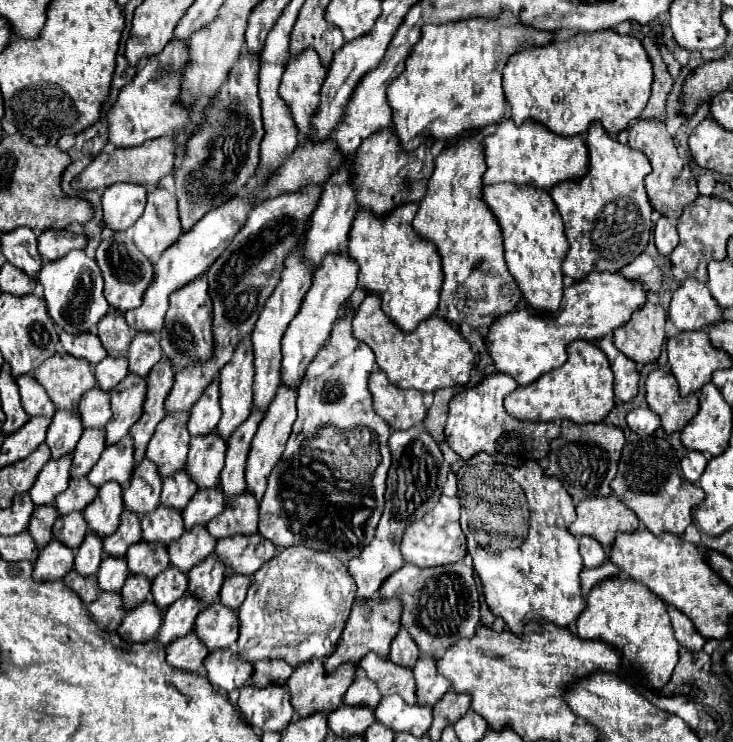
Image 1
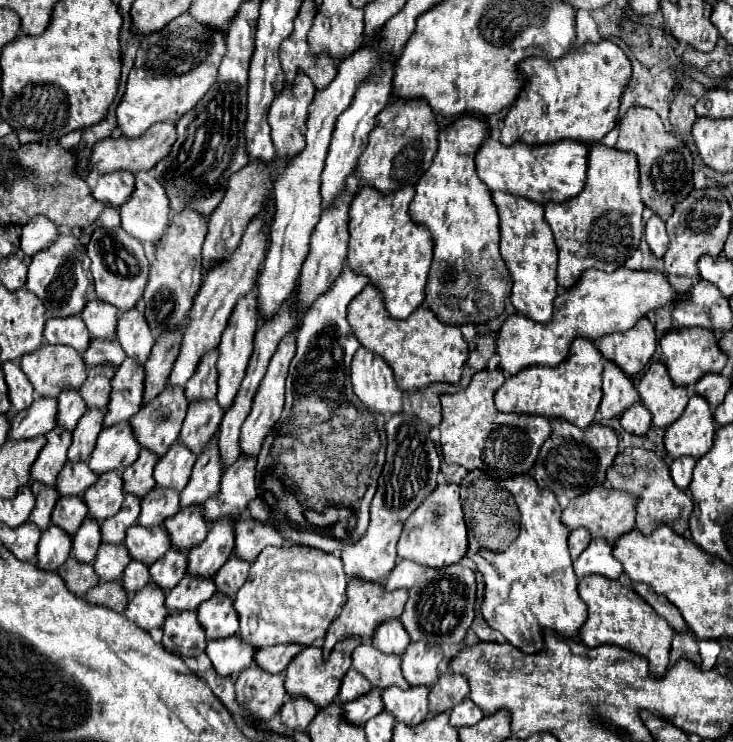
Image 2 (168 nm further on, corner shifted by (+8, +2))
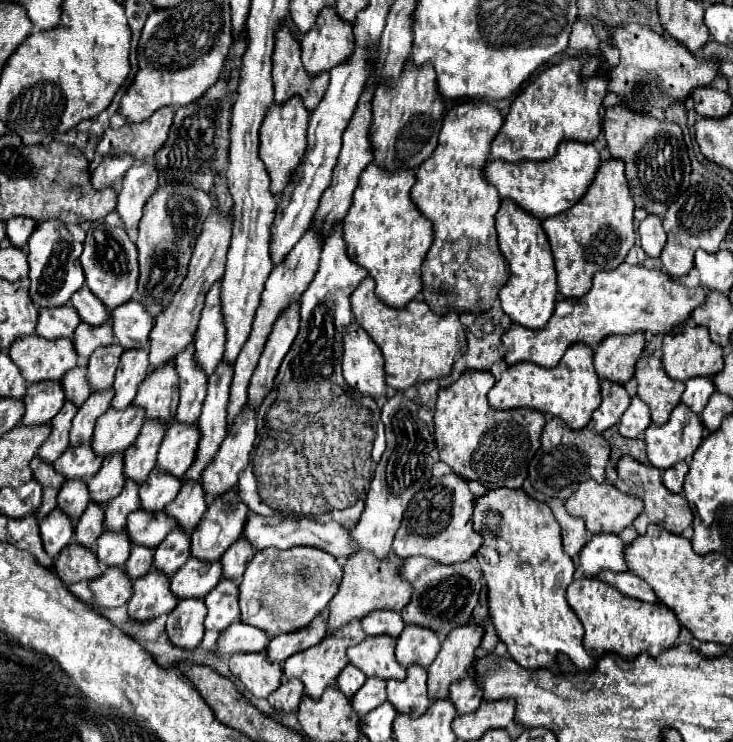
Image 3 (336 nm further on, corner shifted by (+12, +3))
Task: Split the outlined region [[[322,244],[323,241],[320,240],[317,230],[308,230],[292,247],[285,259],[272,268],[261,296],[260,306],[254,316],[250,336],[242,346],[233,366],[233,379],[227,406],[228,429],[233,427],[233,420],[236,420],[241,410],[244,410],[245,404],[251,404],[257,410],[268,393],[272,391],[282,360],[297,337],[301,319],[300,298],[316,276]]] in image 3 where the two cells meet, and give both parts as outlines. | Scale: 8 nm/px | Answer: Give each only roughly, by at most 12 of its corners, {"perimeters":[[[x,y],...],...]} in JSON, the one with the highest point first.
{"perimeters":[[[308,230],[266,281],[251,333],[233,366],[227,428],[278,317],[299,304],[323,241]],[[299,304],[274,323],[248,386],[255,410],[272,391],[282,360],[297,337]]]}

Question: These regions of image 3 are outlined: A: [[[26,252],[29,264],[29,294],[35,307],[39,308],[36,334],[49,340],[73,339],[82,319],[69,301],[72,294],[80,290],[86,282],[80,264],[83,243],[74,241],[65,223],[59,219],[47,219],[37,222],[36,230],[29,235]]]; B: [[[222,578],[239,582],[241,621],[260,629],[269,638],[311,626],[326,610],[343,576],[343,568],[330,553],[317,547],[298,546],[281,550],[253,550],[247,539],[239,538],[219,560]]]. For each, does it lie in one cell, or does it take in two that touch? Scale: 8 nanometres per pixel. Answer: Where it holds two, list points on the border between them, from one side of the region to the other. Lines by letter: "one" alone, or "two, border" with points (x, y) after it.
A: two, border (68, 304), (53, 307), (39, 308)
B: two, border (256, 551), (246, 564), (240, 582)

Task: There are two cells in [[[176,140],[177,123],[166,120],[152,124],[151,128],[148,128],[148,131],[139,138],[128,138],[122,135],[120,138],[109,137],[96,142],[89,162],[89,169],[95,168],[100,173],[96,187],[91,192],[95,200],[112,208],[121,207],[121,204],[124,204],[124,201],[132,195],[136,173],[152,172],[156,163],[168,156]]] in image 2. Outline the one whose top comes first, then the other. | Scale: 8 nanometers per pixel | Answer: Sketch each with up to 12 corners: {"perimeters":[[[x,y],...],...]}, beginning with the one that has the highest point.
{"perimeters":[[[177,123],[152,124],[139,138],[104,138],[89,169],[100,175],[152,172],[168,156]],[[134,174],[100,175],[95,200],[119,208],[132,195]]]}

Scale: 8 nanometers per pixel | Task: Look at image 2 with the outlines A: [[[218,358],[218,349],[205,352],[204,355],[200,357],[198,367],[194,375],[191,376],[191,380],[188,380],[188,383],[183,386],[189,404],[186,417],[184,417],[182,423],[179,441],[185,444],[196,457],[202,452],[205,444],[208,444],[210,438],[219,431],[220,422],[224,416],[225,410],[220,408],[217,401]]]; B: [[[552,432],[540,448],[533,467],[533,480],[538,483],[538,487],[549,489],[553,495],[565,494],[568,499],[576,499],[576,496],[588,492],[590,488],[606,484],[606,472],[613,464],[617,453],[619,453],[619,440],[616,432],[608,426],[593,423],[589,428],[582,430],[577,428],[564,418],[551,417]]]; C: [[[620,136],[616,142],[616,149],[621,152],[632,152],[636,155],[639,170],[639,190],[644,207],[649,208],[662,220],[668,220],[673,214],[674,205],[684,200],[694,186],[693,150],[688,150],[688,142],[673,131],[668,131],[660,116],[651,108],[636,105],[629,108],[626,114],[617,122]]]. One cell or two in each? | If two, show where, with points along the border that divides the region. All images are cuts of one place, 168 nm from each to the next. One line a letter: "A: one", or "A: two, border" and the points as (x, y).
A: two, border (216, 399), (196, 398), (189, 401)
B: one
C: one

